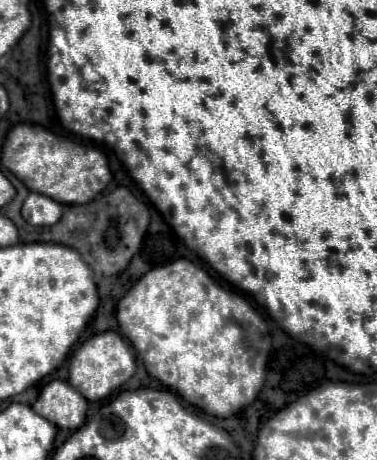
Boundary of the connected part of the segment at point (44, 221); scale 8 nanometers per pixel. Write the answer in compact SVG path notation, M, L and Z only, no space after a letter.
M29 193L29 197L23 203L23 209L21 209L23 219L35 227L55 225L61 219L61 213L63 213L61 203L45 197L45 195L39 195L39 193Z

